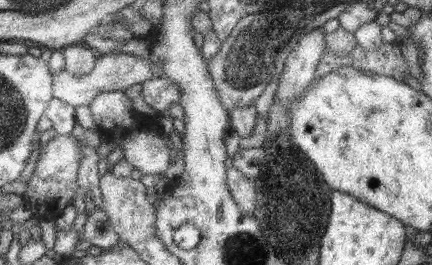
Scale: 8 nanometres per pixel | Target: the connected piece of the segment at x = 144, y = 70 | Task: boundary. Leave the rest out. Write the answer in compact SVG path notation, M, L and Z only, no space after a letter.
M114 52L113 54L100 55L95 62L94 68L84 76L74 76L65 70L54 74L54 90L56 98L72 107L88 106L94 98L102 93L126 91L126 88L134 84L143 83L146 79L159 76L161 73L161 62L153 62L151 58L146 60L134 57L134 55Z

